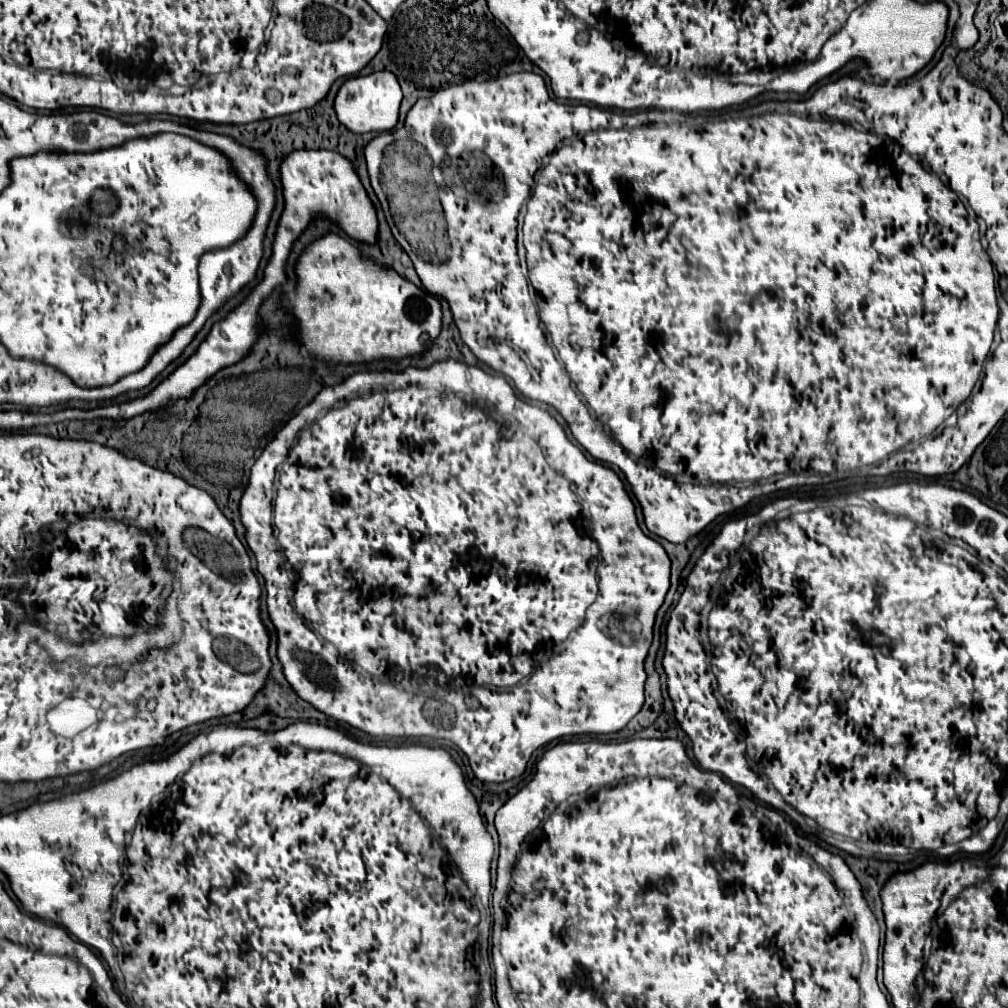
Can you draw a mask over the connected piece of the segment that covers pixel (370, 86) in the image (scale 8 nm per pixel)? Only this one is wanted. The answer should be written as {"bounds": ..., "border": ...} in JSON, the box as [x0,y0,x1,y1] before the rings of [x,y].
{"bounds":[335,71,403,133],"border":[[[377,71],[371,75],[359,75],[347,79],[335,97],[335,113],[337,119],[353,133],[391,131],[397,125],[401,99],[403,93],[397,77],[391,71]]]}

